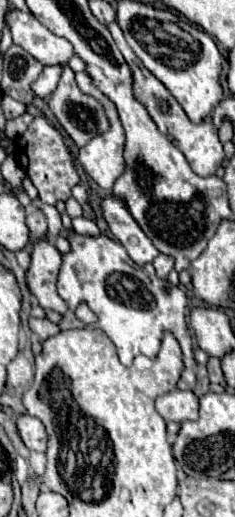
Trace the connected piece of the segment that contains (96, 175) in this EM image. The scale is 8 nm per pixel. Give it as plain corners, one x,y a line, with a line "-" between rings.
76,74
76,82
84,94
90,94
104,104
106,114
112,124
110,132
88,142
84,148
80,148
80,154
78,154
78,160
84,166
86,174
100,188
110,190
114,186
114,182
122,176
122,170
126,168
124,158
122,158
124,134
122,134
122,124
118,122
118,110
114,110
114,102
110,102
110,98
106,98
106,94
102,94
100,90
94,90
94,84
90,82
90,78
86,74

